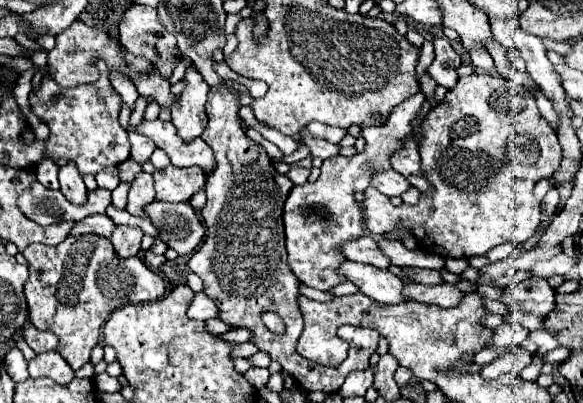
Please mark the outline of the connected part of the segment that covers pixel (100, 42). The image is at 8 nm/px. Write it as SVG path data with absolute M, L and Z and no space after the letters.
M74 21L72 27L68 27L62 35L56 37L56 47L52 51L48 51L46 75L52 77L56 83L60 83L60 87L76 87L76 85L84 85L84 83L94 83L100 77L98 67L92 65L94 59L102 59L110 71L116 67L124 75L128 75L126 67L122 63L122 51L118 47L118 39L112 35L106 35L104 31L86 27L80 21Z

